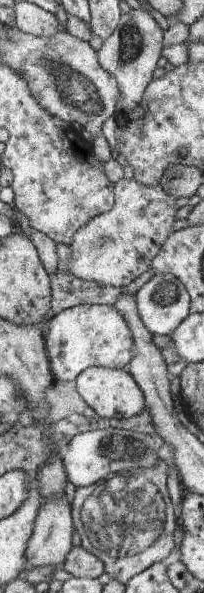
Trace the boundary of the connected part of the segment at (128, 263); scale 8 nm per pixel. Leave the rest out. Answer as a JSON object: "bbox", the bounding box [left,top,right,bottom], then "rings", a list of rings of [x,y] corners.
{"bbox":[62,178,177,287],"rings":[[[122,178],[113,186],[114,206],[103,214],[98,214],[89,225],[74,234],[72,244],[68,245],[71,255],[62,265],[72,276],[84,282],[96,282],[100,286],[125,287],[130,285],[138,276],[150,269],[154,256],[158,254],[162,244],[174,233],[174,222],[177,220],[177,198],[166,194],[164,190],[156,186],[144,186],[136,180]]]}

